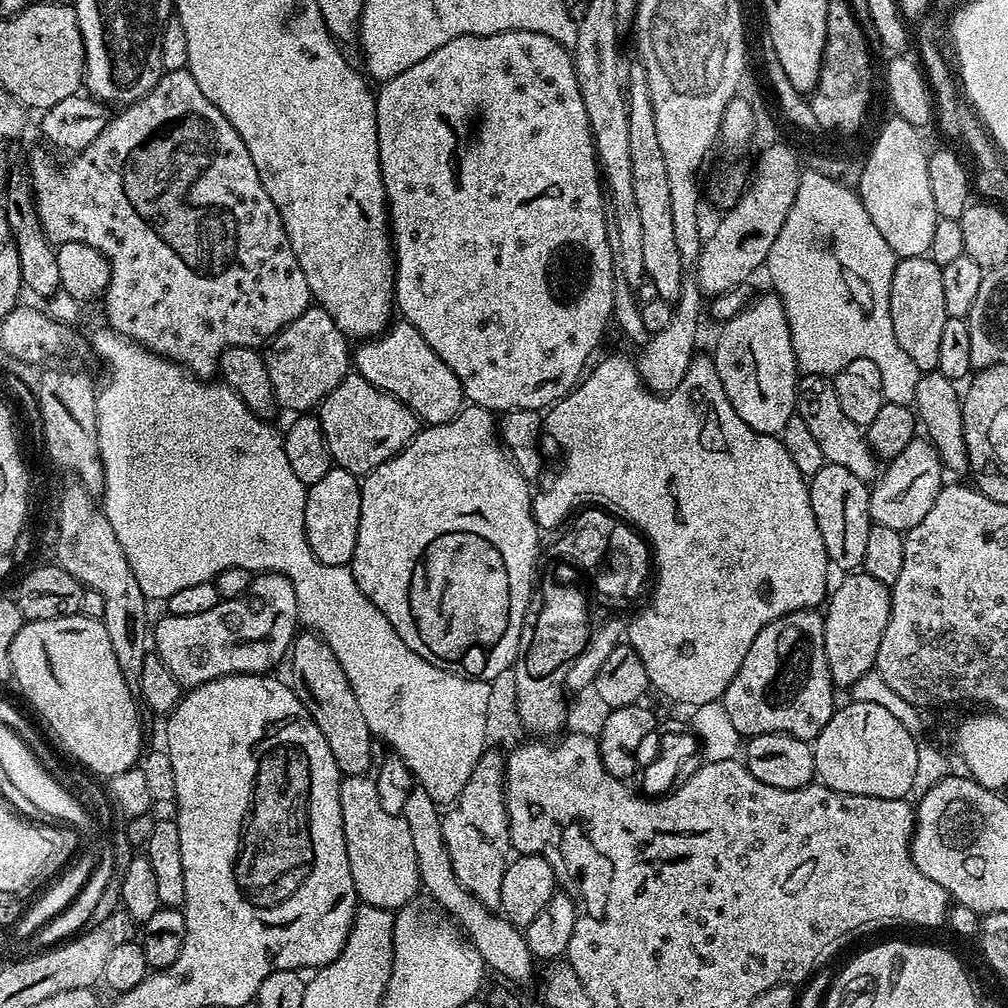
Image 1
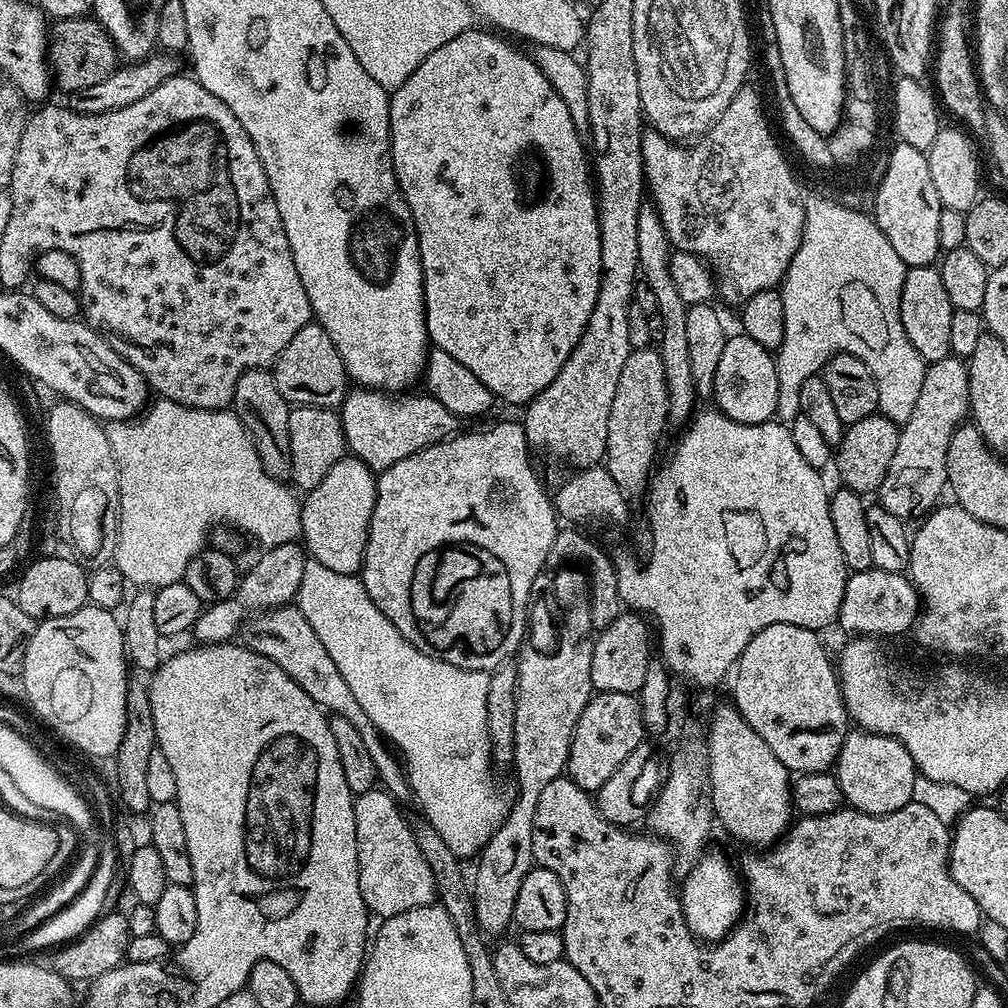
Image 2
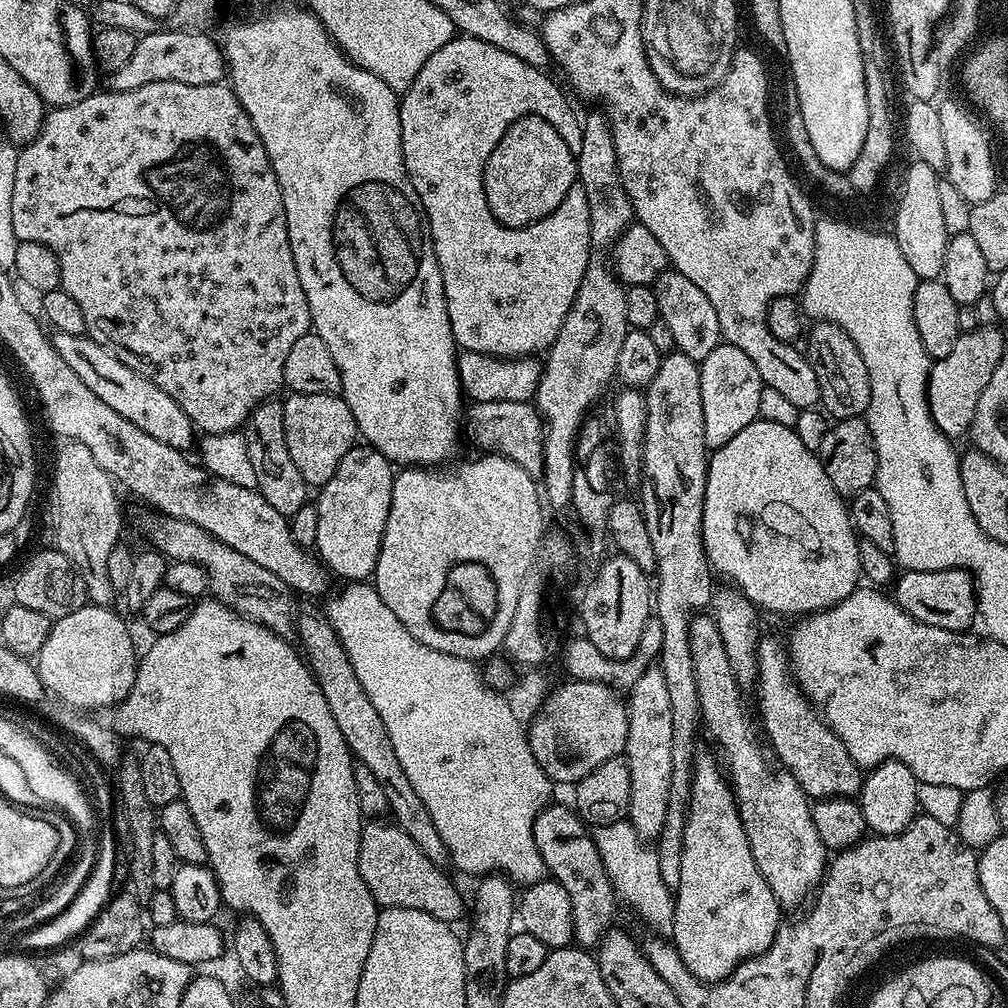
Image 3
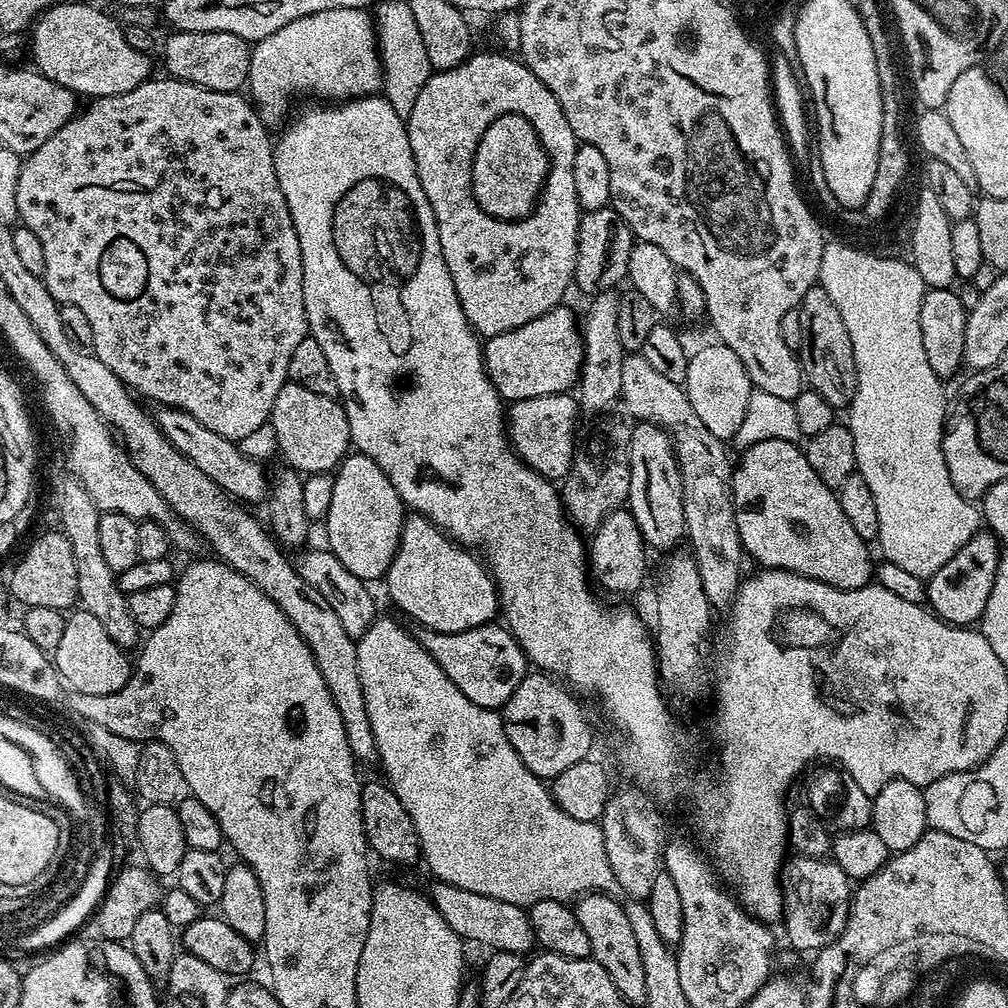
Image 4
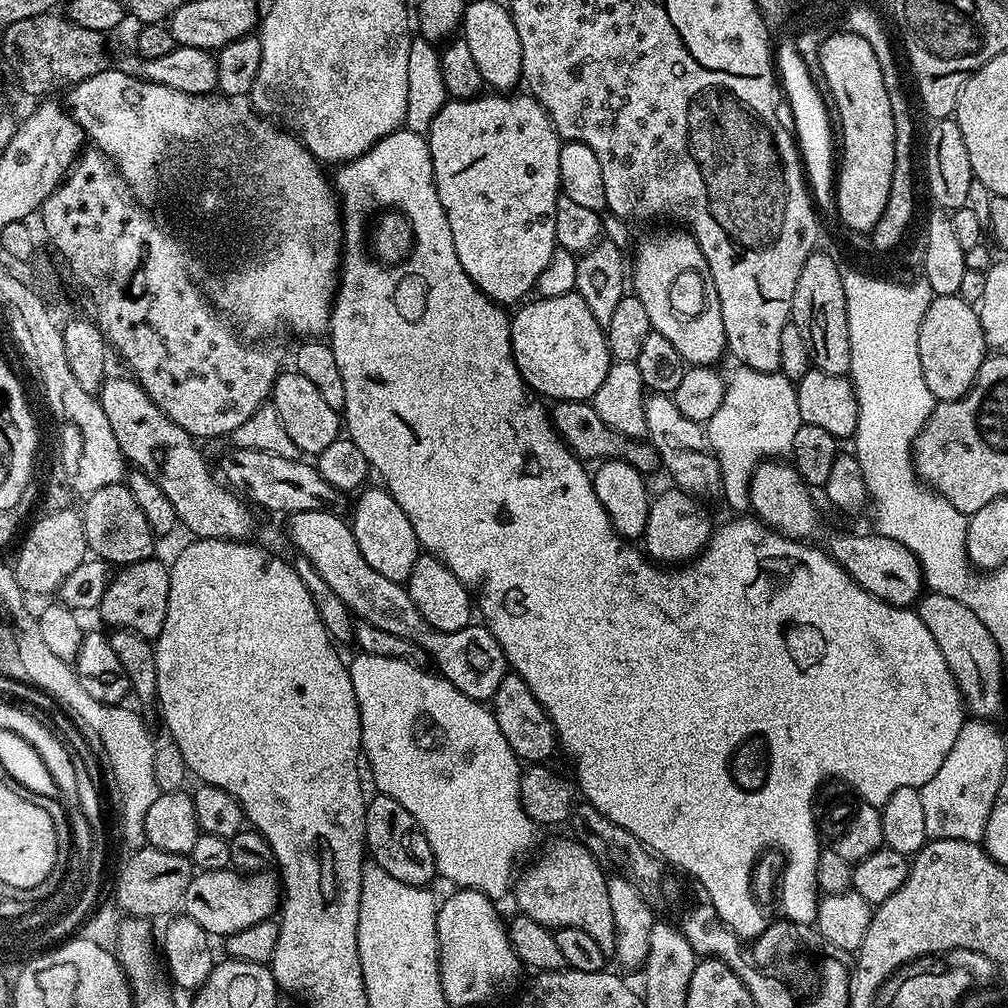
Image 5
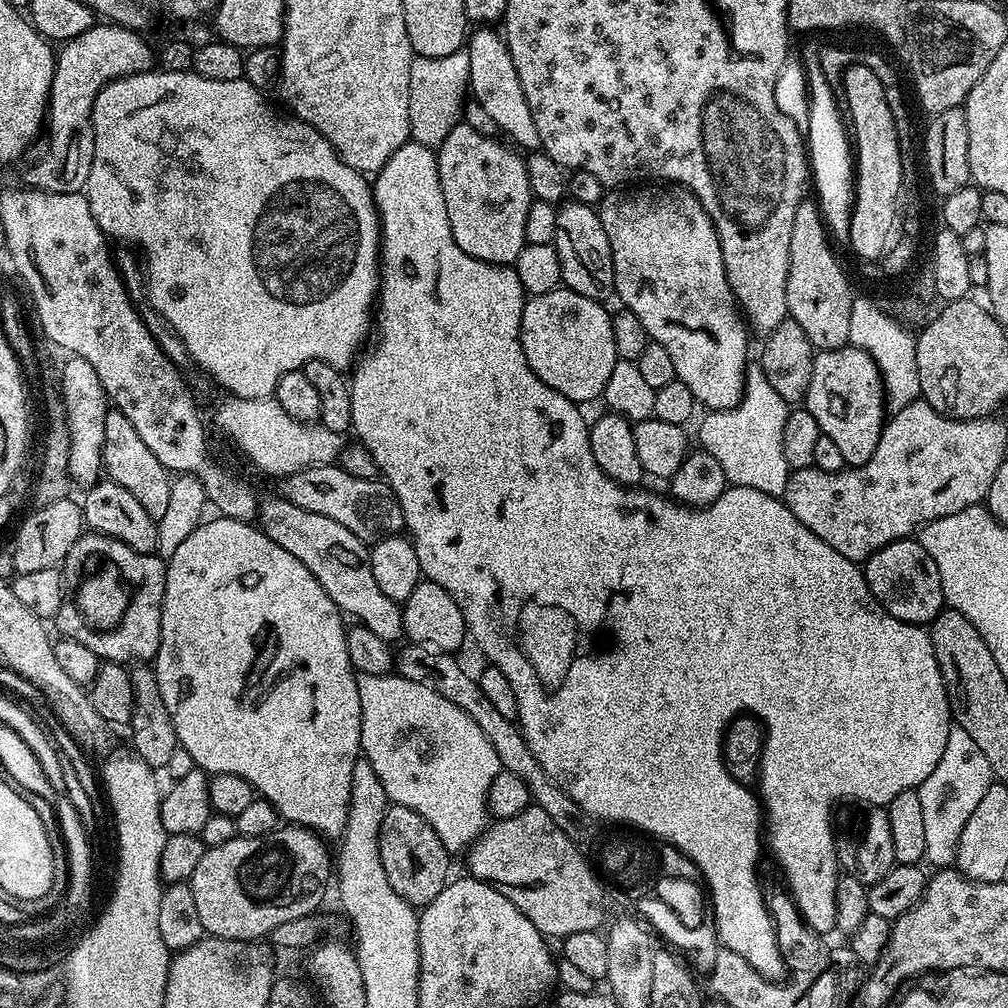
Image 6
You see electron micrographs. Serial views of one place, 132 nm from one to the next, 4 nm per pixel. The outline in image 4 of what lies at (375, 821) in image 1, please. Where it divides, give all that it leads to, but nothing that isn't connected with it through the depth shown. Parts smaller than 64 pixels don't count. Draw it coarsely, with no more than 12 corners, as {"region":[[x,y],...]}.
{"region":[[439,882],[432,904],[461,940],[527,957],[521,905]]}

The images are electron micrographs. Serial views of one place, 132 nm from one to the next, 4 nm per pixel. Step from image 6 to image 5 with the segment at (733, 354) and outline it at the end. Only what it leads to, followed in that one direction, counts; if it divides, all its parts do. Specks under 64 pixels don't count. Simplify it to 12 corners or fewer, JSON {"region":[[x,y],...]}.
{"region":[[687,230],[640,244],[631,291],[692,366],[728,347],[710,266]]}

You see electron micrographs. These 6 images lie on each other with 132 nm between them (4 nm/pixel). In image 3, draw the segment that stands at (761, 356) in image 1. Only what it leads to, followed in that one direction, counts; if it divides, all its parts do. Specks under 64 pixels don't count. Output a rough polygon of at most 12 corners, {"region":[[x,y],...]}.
{"region":[[738,346],[699,361],[702,422],[721,448],[759,417],[764,383]]}

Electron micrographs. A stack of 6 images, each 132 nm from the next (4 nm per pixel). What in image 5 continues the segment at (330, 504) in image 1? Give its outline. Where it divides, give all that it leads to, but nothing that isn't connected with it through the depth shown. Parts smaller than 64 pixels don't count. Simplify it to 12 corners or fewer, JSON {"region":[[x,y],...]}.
{"region":[[387,488],[355,497],[362,558],[404,584],[422,549]]}

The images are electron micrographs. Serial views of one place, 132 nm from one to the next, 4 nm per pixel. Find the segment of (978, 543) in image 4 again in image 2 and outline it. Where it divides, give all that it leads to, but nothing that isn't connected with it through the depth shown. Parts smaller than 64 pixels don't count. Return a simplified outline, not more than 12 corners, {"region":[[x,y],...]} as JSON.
{"region":[[849,575],[838,628],[860,638],[913,631],[920,593],[907,575]]}

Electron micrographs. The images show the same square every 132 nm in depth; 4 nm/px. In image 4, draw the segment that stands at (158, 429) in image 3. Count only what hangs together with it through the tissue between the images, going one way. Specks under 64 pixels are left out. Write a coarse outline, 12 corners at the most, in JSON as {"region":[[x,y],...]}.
{"region":[[177,408],[154,419],[164,437],[229,497],[267,497],[270,476],[237,441]]}

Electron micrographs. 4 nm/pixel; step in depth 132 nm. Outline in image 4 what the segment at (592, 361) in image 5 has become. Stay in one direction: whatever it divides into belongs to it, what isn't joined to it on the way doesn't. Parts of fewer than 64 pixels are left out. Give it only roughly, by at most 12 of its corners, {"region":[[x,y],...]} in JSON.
{"region":[[567,306],[489,336],[484,368],[505,402],[568,392],[582,328]]}

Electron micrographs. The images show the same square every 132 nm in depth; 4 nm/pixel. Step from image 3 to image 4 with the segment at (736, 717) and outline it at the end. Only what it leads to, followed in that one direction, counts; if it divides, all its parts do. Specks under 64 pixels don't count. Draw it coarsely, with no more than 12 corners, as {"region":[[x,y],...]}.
{"region":[[835,860],[782,868],[782,925],[798,951],[842,934],[854,884]]}

